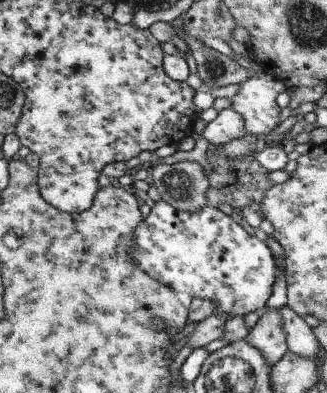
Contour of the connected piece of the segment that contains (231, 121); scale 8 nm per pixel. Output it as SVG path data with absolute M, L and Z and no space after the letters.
M232 107L218 111L215 120L205 126L201 134L210 146L226 146L237 138L248 136L243 116L233 110Z

